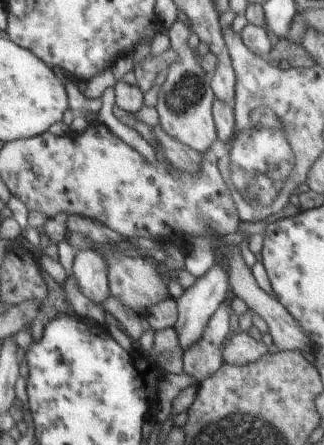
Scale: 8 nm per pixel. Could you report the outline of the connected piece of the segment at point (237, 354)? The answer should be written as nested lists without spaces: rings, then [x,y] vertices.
[[[246,332],[235,333],[222,351],[225,363],[237,367],[247,366],[261,359],[268,351],[268,340],[257,341]]]

